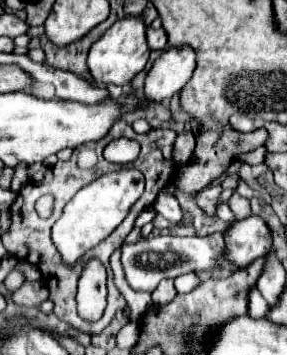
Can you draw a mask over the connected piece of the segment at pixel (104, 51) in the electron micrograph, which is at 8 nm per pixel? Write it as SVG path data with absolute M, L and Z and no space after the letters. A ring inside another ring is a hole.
M125 16L119 18L89 50L89 72L97 84L129 84L137 72L141 72L149 60L151 48L147 46L147 24L143 16Z

